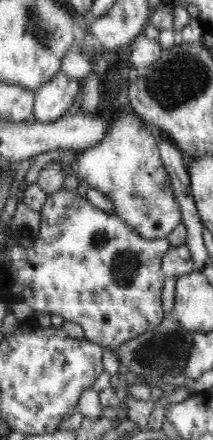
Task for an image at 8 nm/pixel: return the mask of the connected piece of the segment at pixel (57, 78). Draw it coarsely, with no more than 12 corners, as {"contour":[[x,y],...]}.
{"contour":[[61,71],[35,89],[36,122],[69,112],[79,82]]}

